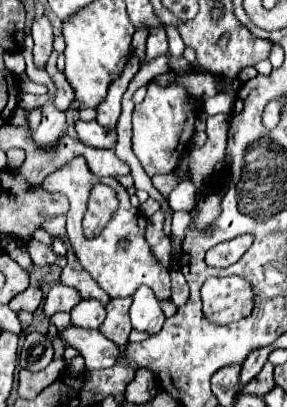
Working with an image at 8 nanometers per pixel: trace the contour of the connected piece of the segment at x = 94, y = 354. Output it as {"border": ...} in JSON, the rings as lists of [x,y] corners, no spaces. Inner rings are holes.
{"border":[[[65,327],[59,331],[59,337],[81,351],[85,357],[85,367],[89,371],[93,369],[103,369],[103,367],[113,367],[119,357],[119,347],[105,339],[99,331],[89,331],[89,329],[79,329],[79,327]]]}

